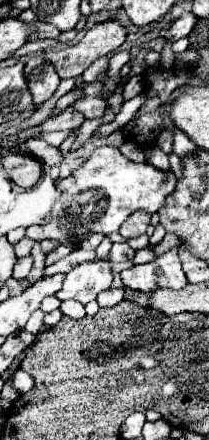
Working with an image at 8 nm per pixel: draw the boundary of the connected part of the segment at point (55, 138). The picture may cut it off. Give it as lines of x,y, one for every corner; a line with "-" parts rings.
54,131
54,132
41,132
39,138
46,140
49,144
59,147
64,141
66,136
72,135
73,131

